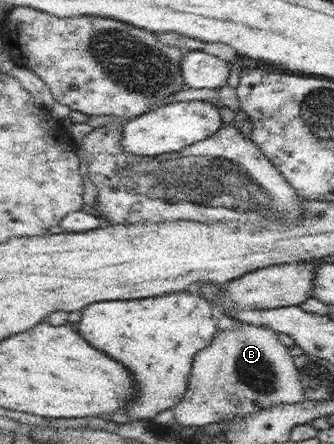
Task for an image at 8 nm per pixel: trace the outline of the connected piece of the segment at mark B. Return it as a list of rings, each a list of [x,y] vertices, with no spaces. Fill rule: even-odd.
[[[242,323],[235,329],[220,331],[213,345],[197,354],[193,378],[190,379],[185,399],[173,407],[178,420],[184,426],[208,426],[235,416],[245,416],[265,408],[274,408],[278,404],[306,402],[307,390],[300,378],[295,356],[290,354],[290,349],[282,342],[280,333],[267,326]]]

